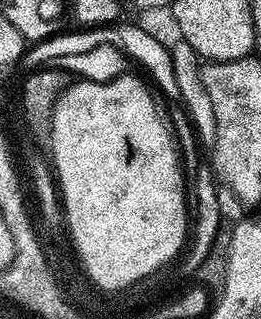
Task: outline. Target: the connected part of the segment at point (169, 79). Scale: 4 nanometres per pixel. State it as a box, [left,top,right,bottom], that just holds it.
[22,22,180,100]

